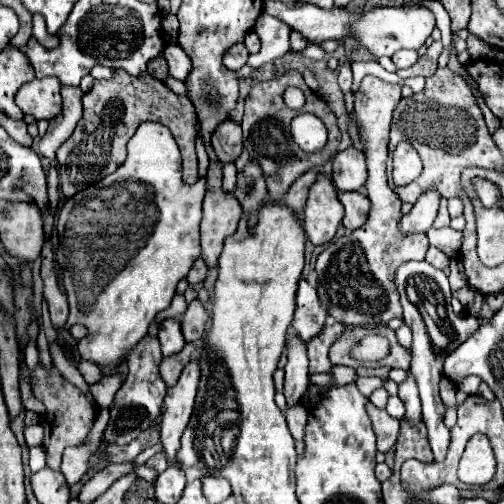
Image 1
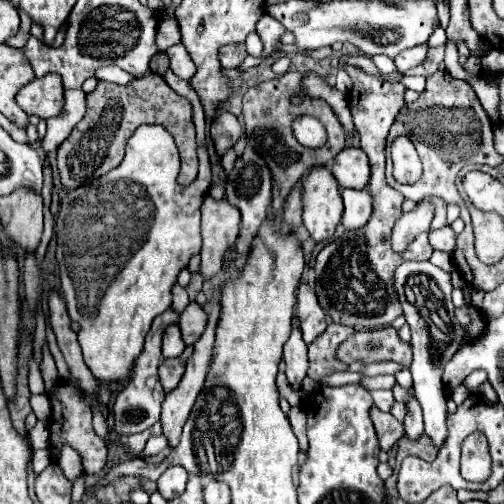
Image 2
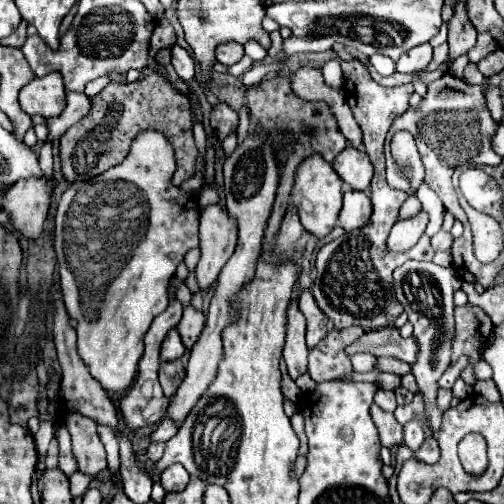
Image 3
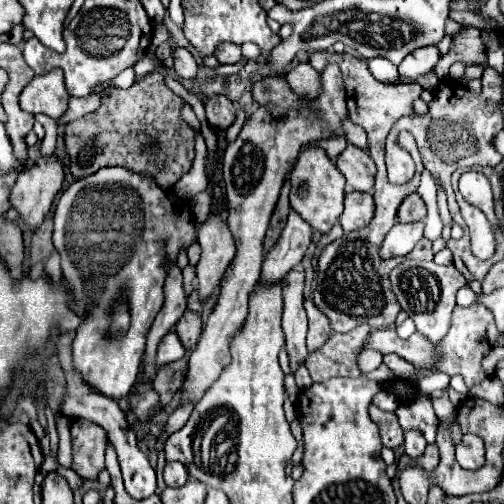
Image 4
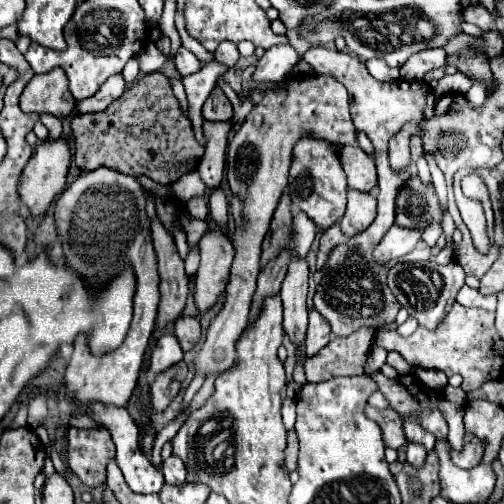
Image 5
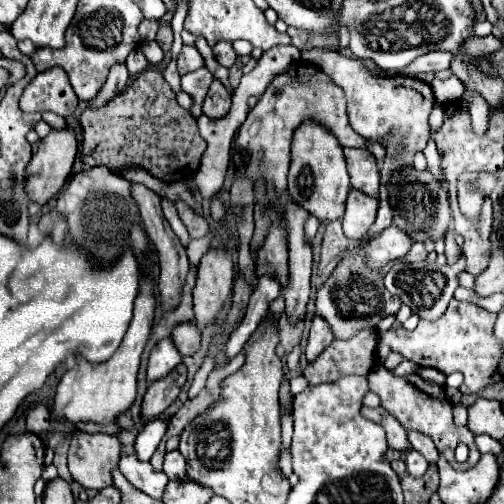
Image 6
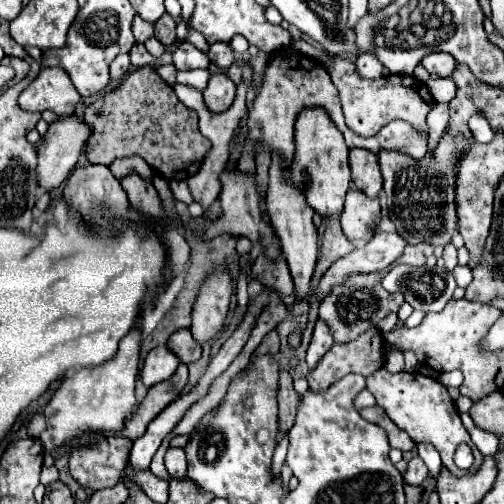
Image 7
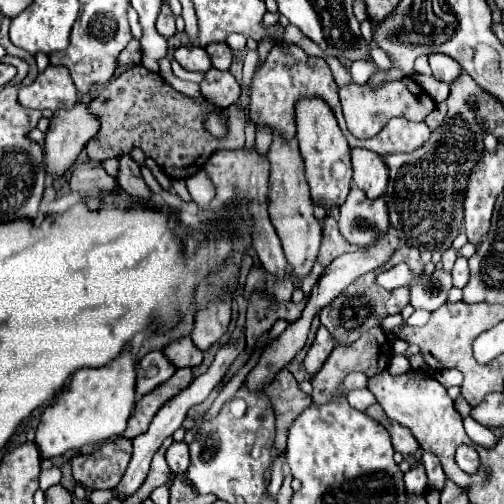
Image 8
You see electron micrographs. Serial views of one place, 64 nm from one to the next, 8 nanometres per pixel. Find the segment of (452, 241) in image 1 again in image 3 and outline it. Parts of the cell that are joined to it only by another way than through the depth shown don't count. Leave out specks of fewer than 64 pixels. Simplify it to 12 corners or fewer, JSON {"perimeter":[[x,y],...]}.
{"perimeter":[[440,230],[430,238],[432,248],[450,250],[454,236]]}

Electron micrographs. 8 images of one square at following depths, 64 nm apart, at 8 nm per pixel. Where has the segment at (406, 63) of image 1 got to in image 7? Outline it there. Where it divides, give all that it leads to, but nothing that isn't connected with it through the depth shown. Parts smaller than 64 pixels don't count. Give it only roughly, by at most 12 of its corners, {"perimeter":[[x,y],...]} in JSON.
{"perimeter":[[428,54],[420,60],[430,74],[448,78],[456,60],[448,54]]}

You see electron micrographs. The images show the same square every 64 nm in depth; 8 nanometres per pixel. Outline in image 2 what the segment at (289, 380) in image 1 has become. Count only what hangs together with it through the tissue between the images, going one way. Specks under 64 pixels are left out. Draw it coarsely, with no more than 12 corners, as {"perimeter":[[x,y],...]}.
{"perimeter":[[300,326],[292,334],[284,344],[288,384],[302,388],[308,370],[308,346]]}

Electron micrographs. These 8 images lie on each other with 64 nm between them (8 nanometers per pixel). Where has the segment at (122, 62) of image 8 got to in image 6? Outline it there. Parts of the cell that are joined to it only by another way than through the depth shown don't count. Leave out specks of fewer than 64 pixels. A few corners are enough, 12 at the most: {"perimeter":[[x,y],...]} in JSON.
{"perimeter":[[124,64],[112,68],[88,108],[102,108],[128,84]]}

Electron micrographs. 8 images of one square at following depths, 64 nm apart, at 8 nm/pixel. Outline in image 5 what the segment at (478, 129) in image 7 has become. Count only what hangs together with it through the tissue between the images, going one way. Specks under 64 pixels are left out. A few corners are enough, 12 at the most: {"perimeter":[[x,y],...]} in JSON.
{"perimeter":[[476,80],[466,94],[472,104],[484,104],[486,88]]}

